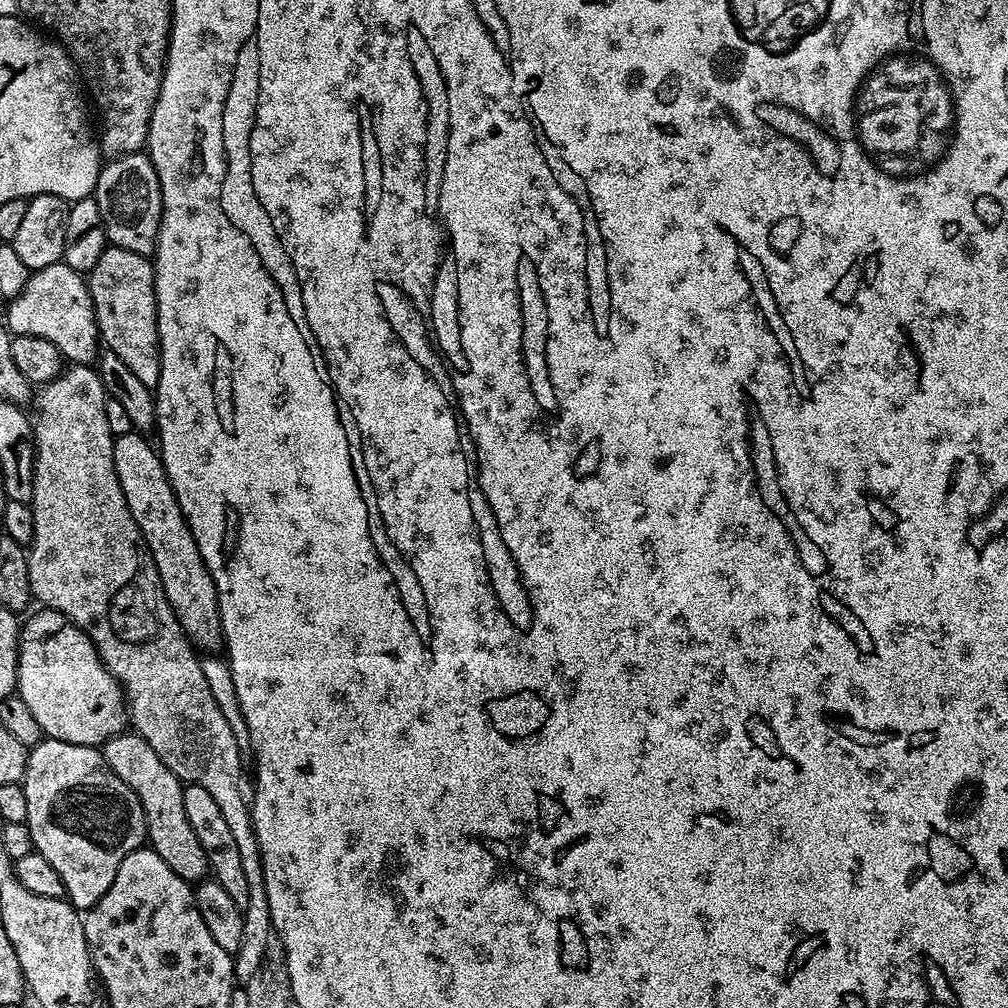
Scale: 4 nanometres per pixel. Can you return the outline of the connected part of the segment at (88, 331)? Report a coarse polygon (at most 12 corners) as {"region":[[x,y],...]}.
{"region":[[61,262],[7,301],[13,336],[41,336],[69,365],[102,351],[87,279]]}

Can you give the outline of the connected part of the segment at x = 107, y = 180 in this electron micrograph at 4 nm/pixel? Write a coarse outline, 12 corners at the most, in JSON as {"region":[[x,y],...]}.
{"region":[[147,154],[109,159],[94,199],[111,247],[155,253],[162,190]]}

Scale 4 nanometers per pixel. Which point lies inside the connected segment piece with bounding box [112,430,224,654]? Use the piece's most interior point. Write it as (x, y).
(189, 587)

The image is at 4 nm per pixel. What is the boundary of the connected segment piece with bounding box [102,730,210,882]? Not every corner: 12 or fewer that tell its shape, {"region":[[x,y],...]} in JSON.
{"region":[[132,730],[102,746],[138,794],[158,858],[199,882],[208,860],[182,806],[185,785]]}

